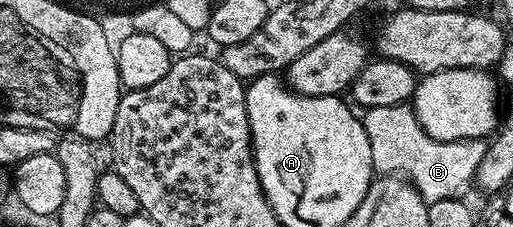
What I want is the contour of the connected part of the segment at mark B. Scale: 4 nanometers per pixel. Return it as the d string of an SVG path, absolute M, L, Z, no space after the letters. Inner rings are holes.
M411 105L391 106L390 108L370 108L364 110L362 121L366 128L366 136L370 140L370 156L372 168L380 176L399 176L409 182L423 196L427 203L438 200L454 200L455 198L467 199L468 189L473 189L478 164L482 164L482 156L486 156L488 142L482 138L469 138L466 142L443 142L434 140L422 128L416 119L416 114Z

